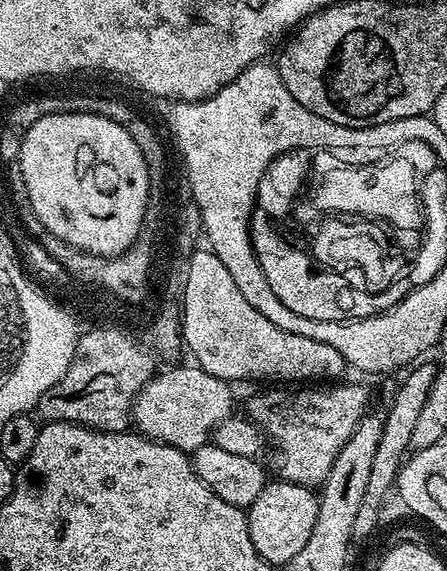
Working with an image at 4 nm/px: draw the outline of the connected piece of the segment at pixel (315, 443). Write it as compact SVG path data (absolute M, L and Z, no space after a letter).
M347 382L329 385L329 390L264 388L249 400L247 417L264 431L271 450L273 446L272 470L279 481L309 488L324 483L338 452L370 410L367 388Z

